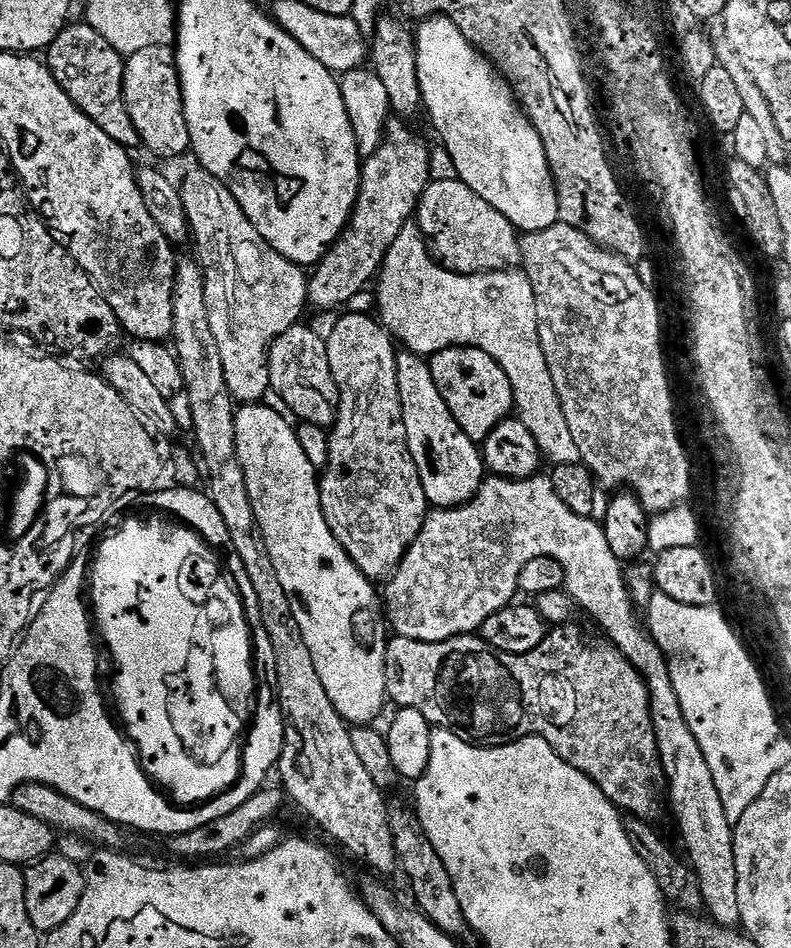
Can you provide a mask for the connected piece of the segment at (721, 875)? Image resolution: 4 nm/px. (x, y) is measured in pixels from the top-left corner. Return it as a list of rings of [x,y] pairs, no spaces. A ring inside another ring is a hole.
[[[492,474],[471,500],[455,506],[436,506],[429,511],[420,533],[391,573],[387,581],[388,589],[382,592],[382,603],[390,617],[391,627],[401,635],[413,636],[415,640],[442,640],[457,634],[475,633],[484,624],[484,616],[480,613],[483,600],[502,599],[504,588],[500,584],[508,584],[511,580],[513,583],[514,578],[519,577],[522,566],[534,557],[541,554],[555,557],[564,567],[567,583],[572,583],[581,602],[604,627],[602,630],[607,639],[628,657],[647,680],[654,732],[660,750],[660,767],[664,769],[666,781],[666,796],[669,801],[672,799],[672,812],[676,815],[676,824],[680,827],[680,836],[688,851],[687,863],[696,873],[698,892],[704,895],[708,903],[707,911],[711,919],[725,926],[739,925],[738,866],[734,862],[732,837],[734,822],[726,816],[726,806],[714,782],[714,774],[710,772],[710,762],[706,760],[706,754],[702,752],[702,746],[698,744],[698,738],[694,736],[694,730],[690,728],[690,722],[682,710],[680,694],[674,688],[672,671],[668,668],[668,657],[646,627],[641,613],[640,616],[636,613],[638,604],[628,586],[625,565],[611,550],[603,523],[599,519],[594,520],[591,515],[576,512],[561,495],[555,479],[551,475],[540,475],[509,478]]]

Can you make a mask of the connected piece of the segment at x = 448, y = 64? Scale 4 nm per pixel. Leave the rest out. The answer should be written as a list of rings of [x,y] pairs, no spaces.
[[[437,14],[429,16],[423,21],[424,24],[418,28],[416,32],[416,57],[418,58],[418,82],[420,83],[420,95],[422,97],[423,107],[432,114],[432,124],[440,131],[440,136],[444,139],[444,144],[448,148],[452,148],[452,152],[456,155],[456,160],[461,164],[459,175],[467,180],[473,188],[483,192],[496,209],[507,214],[508,219],[517,226],[529,224],[529,229],[549,228],[551,224],[557,223],[561,219],[560,216],[560,200],[561,193],[558,191],[558,182],[552,176],[552,166],[548,163],[548,154],[544,149],[544,142],[540,137],[539,130],[532,123],[531,117],[524,111],[515,91],[510,87],[509,81],[494,67],[493,61],[475,43],[471,44],[469,37],[458,27],[452,20],[451,16]]]

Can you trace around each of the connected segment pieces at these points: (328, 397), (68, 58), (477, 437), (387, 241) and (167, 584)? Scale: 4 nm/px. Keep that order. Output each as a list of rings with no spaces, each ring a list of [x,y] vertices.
[[[304,322],[291,324],[285,332],[279,333],[272,341],[272,347],[268,350],[268,365],[272,388],[280,391],[281,398],[300,415],[300,418],[303,421],[313,420],[318,426],[331,429],[336,423],[336,407],[340,404],[340,391],[330,370],[327,339],[323,335],[319,336],[314,329],[307,328]]]
[[[65,24],[46,49],[46,63],[59,84],[87,116],[103,117],[103,112],[110,111],[124,99],[125,57],[92,24]]]
[[[471,343],[453,344],[430,357],[432,377],[460,428],[472,440],[482,442],[513,411],[512,387],[506,370],[485,348]]]
[[[389,119],[384,139],[380,141],[375,152],[367,153],[360,170],[360,193],[352,216],[348,220],[348,226],[341,232],[339,239],[320,257],[315,265],[315,272],[313,270],[309,277],[308,301],[312,306],[332,308],[350,301],[362,291],[371,279],[373,281],[377,277],[383,267],[385,254],[401,233],[402,226],[409,224],[415,217],[420,206],[420,195],[426,191],[434,176],[432,152],[428,149],[427,142],[422,137],[415,136],[404,124],[407,123],[403,119]]]
[[[158,506],[154,512],[149,520],[131,518],[118,534],[114,534],[114,538],[109,538],[101,546],[98,560],[90,566],[90,604],[94,609],[94,620],[98,625],[99,635],[102,640],[104,635],[104,640],[112,651],[112,660],[116,663],[116,704],[120,707],[119,719],[133,745],[138,749],[145,772],[154,778],[157,785],[165,789],[172,788],[171,795],[181,805],[192,806],[188,804],[196,804],[199,800],[211,801],[227,792],[241,779],[242,741],[252,729],[251,723],[256,716],[256,705],[266,695],[264,683],[268,683],[268,686],[276,683],[276,659],[274,646],[271,643],[258,644],[258,628],[250,616],[244,582],[240,580],[240,574],[234,570],[232,562],[232,558],[238,556],[238,550],[233,550],[228,556],[222,550],[224,542],[212,540],[210,530],[200,528],[198,518],[194,520],[186,518],[184,514],[174,514],[166,506]]]

